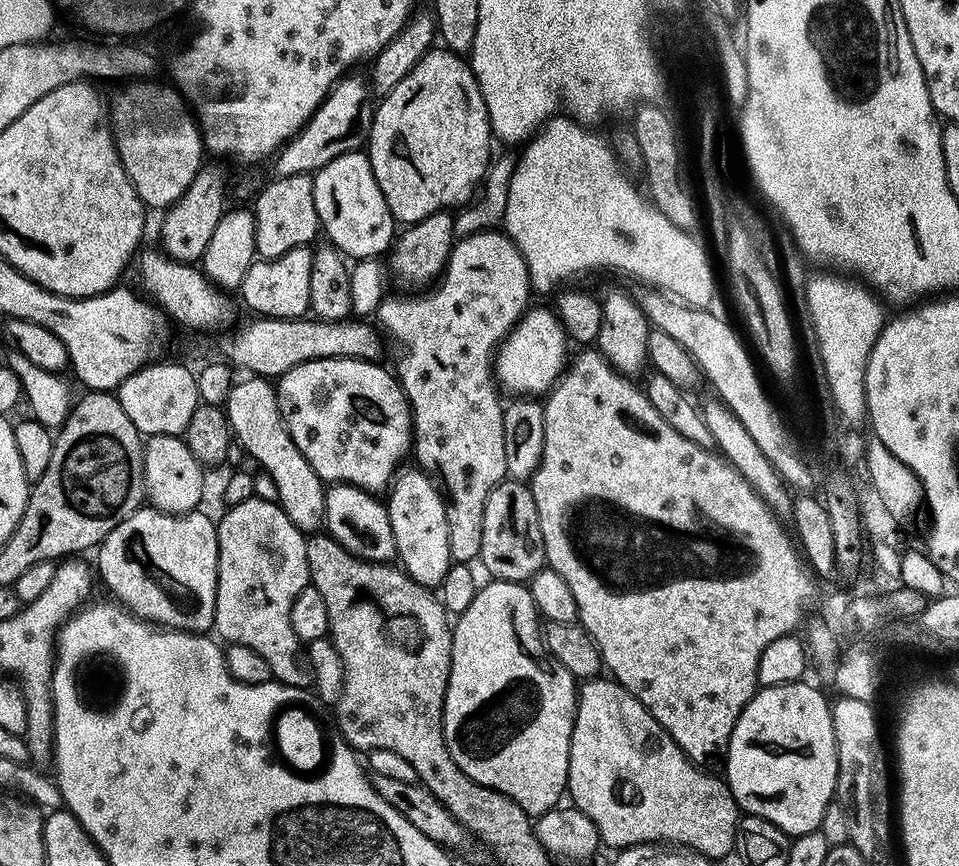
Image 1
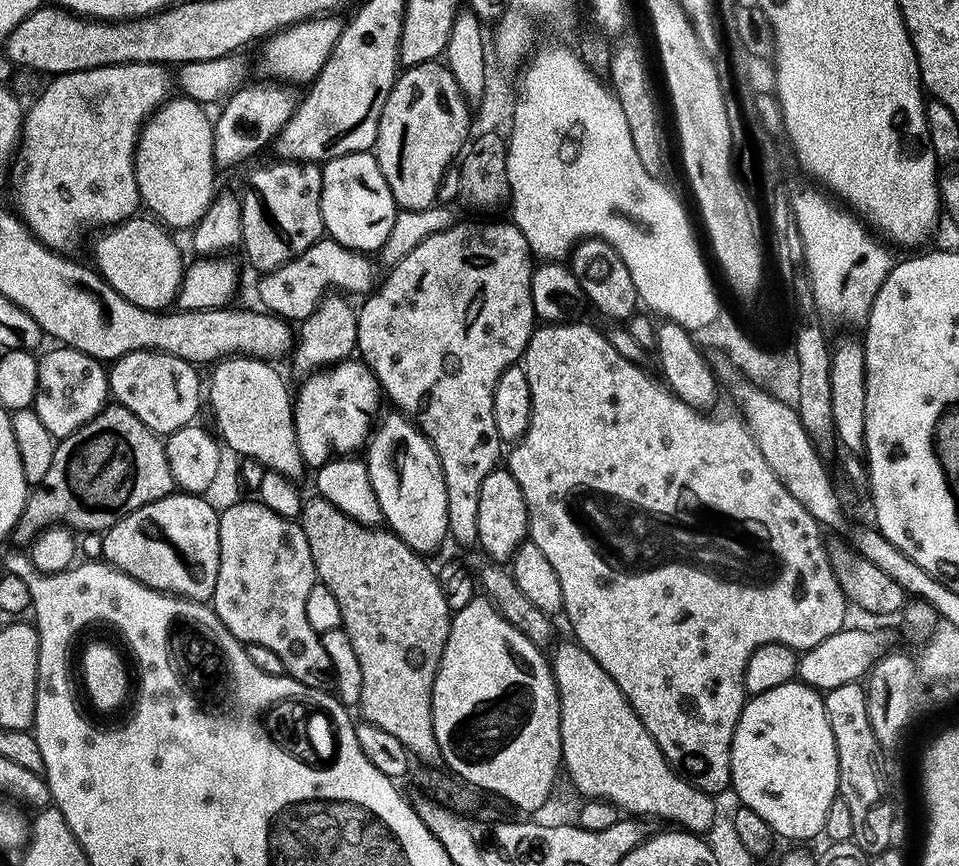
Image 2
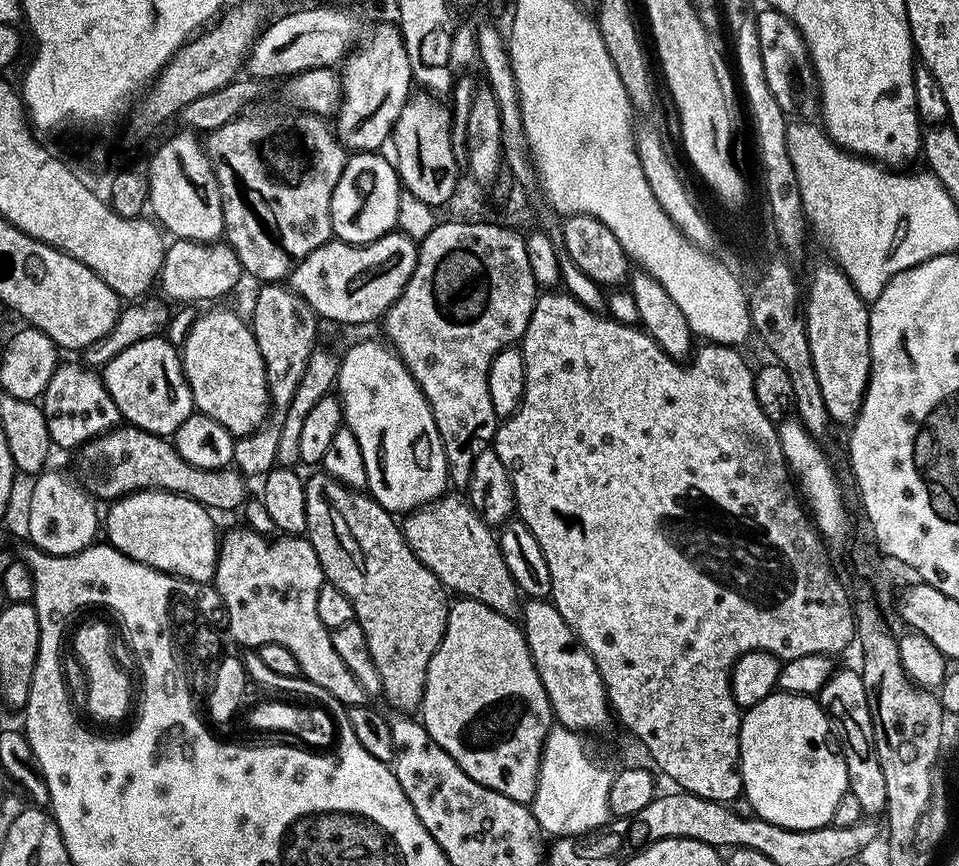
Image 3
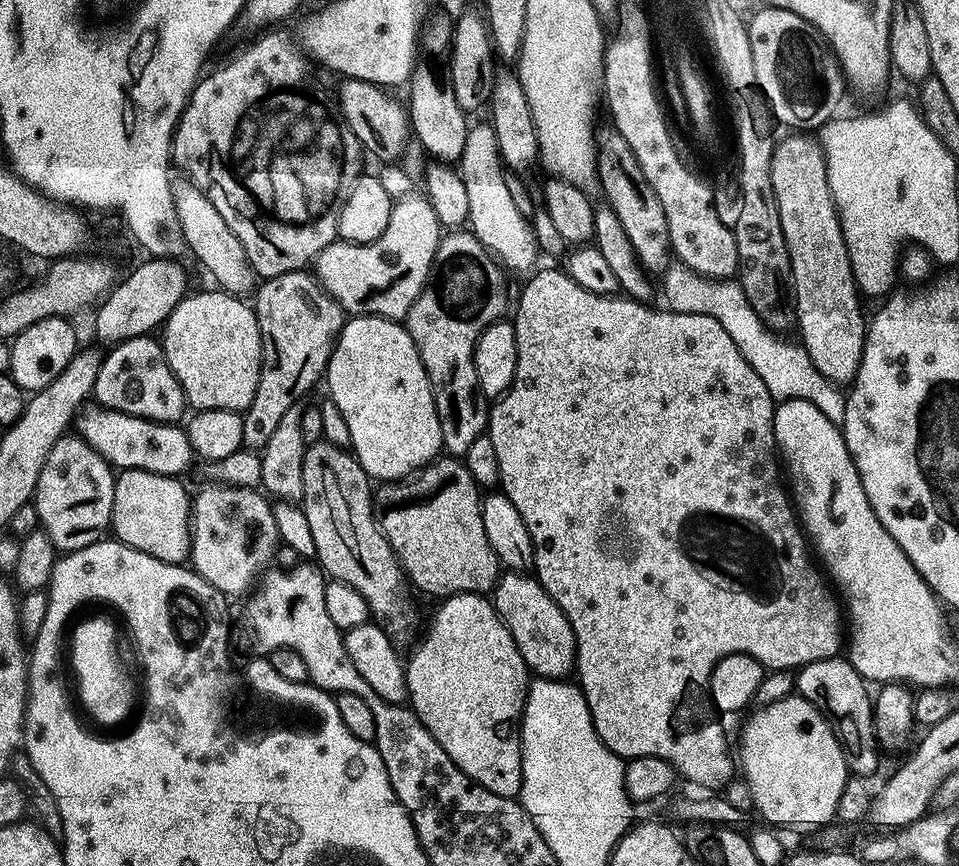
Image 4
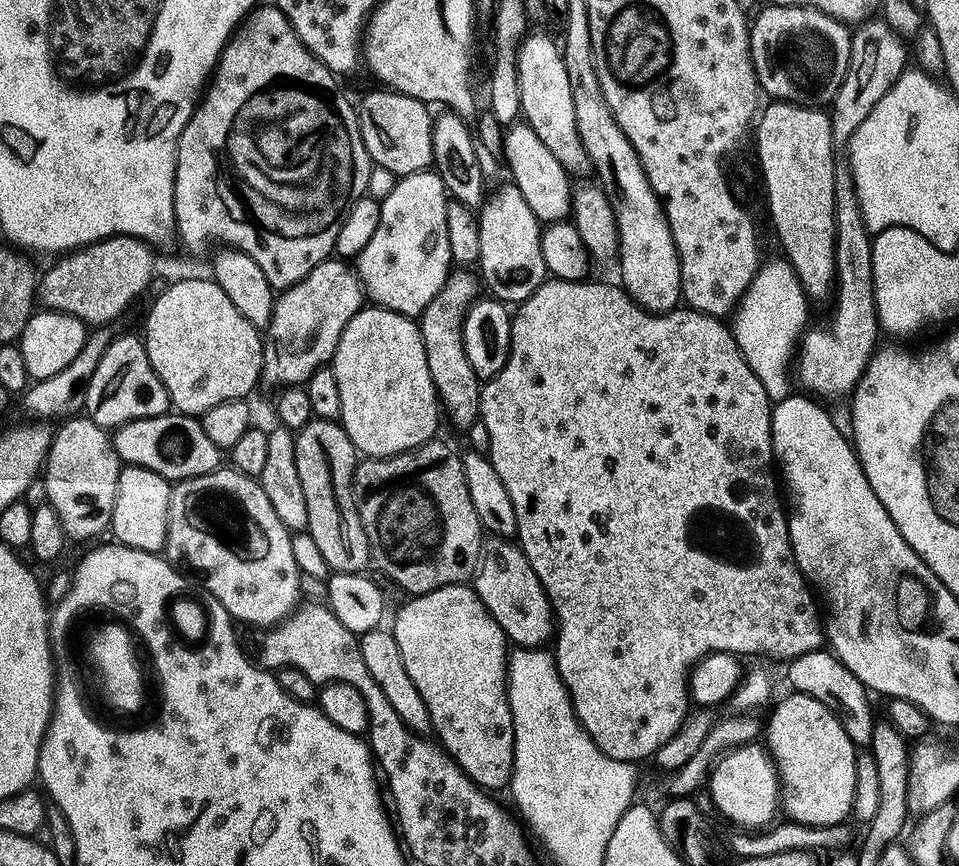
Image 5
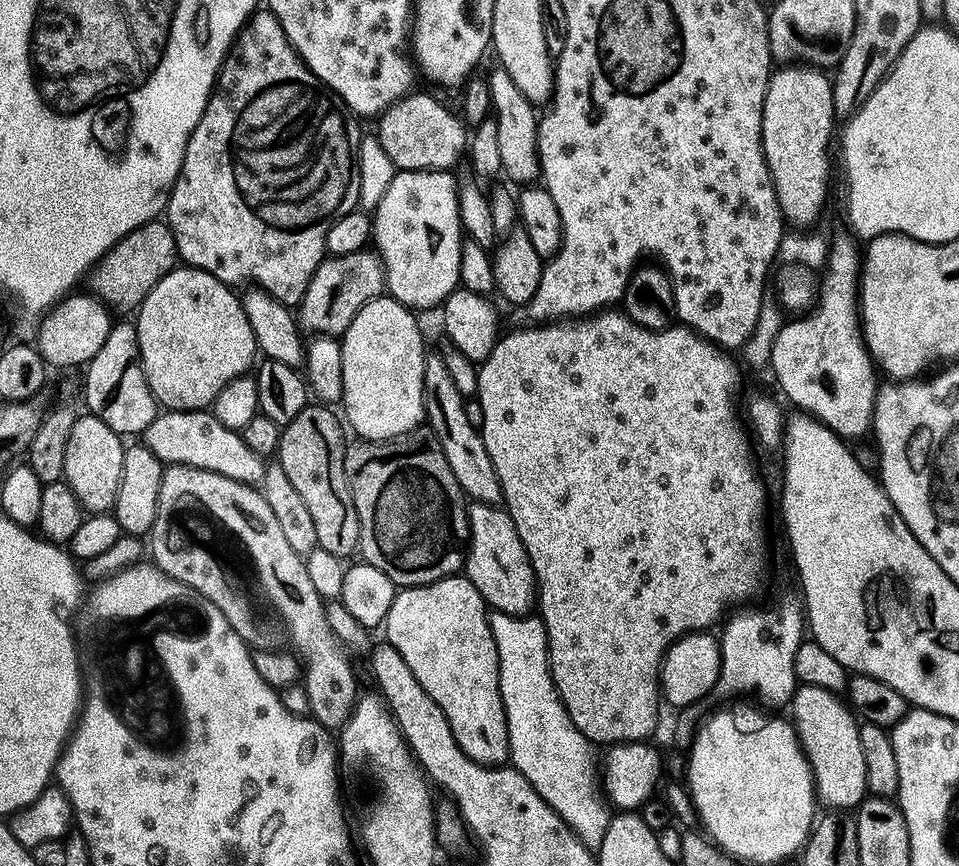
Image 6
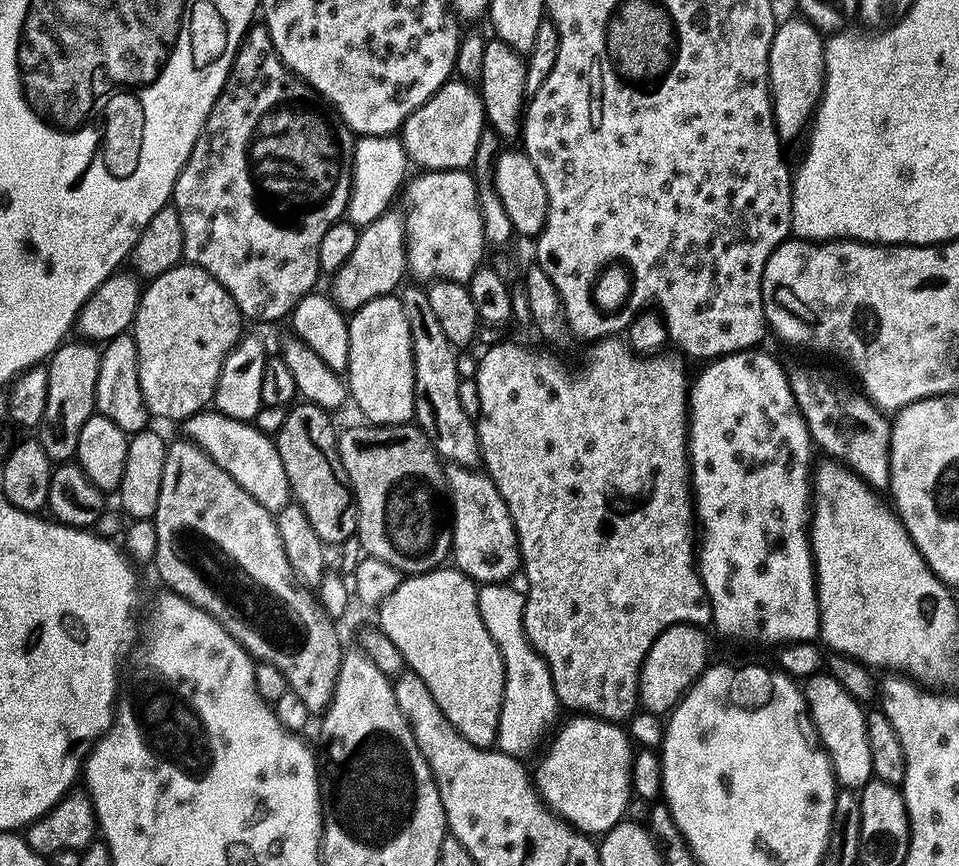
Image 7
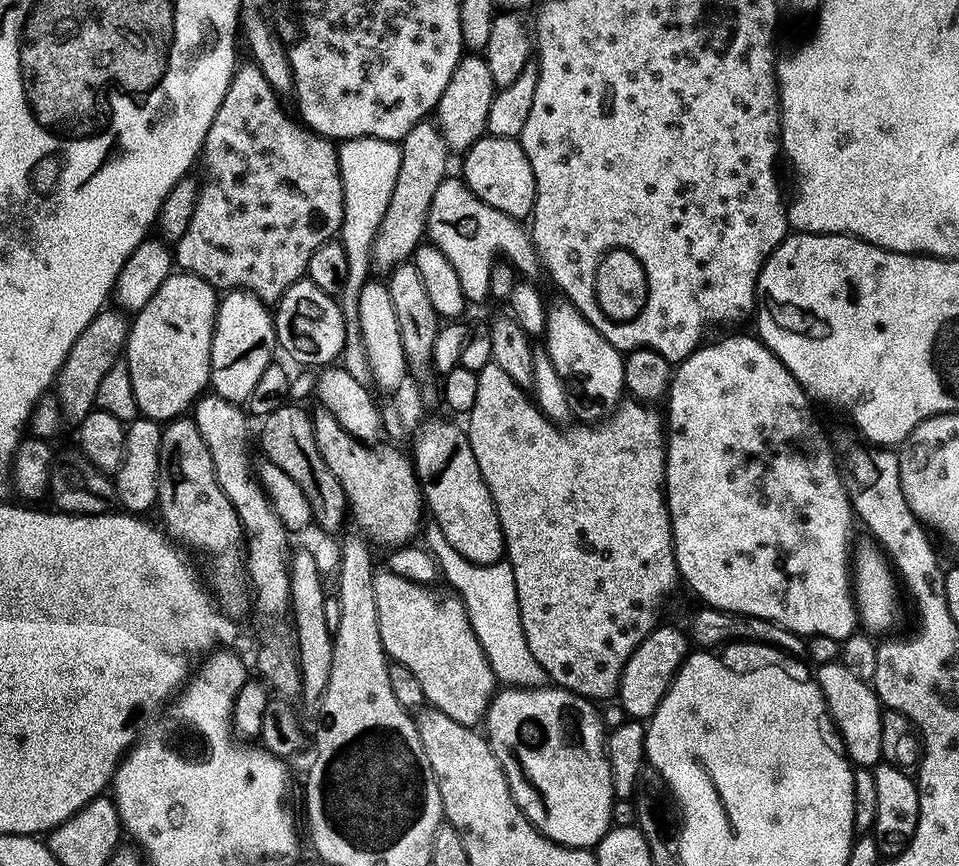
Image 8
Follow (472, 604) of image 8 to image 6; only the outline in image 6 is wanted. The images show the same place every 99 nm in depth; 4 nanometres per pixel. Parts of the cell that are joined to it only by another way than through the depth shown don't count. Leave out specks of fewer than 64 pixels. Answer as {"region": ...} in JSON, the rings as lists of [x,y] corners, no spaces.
{"region":[[[496,610],[488,617],[488,625],[500,659],[500,693],[508,723],[508,750],[511,767],[520,771],[549,806],[553,808],[568,829],[590,849],[599,849],[608,829],[610,808],[602,799],[598,787],[598,760],[592,757],[593,745],[574,726],[566,706],[560,700],[548,665],[548,635],[539,615],[514,616],[511,612]]]}

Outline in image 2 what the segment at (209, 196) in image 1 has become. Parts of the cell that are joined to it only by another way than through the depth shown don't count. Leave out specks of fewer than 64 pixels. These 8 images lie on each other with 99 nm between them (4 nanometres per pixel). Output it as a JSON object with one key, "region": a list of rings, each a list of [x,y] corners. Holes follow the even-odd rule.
{"region":[[[266,84],[264,86],[241,87],[227,99],[220,112],[212,133],[212,149],[217,165],[221,169],[232,168],[239,160],[247,158],[251,152],[259,148],[268,147],[281,132],[282,126],[289,121],[298,103],[297,97],[280,84]],[[228,104],[228,105],[227,105]]]}

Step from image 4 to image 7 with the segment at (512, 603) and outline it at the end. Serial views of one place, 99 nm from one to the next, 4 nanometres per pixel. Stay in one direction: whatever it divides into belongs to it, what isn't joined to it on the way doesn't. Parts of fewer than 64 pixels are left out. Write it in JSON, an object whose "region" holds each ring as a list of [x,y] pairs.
{"region":[[[452,466],[447,469],[448,498],[452,517],[451,559],[477,585],[503,584],[521,571],[520,543],[510,518],[510,510],[498,494],[494,482],[475,467]]]}

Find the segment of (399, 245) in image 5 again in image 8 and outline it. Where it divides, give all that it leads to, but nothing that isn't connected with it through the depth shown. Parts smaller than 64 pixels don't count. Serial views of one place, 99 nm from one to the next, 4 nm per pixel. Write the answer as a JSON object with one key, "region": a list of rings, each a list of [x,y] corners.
{"region":[[[444,177],[433,187],[432,197],[429,200],[429,209],[426,213],[426,234],[436,244],[435,248],[451,267],[458,274],[459,282],[462,284],[462,290],[471,303],[478,304],[489,292],[489,276],[491,266],[503,251],[503,257],[514,266],[519,273],[532,276],[535,270],[539,269],[538,257],[533,247],[531,235],[527,229],[516,222],[513,222],[506,214],[495,210],[486,203],[475,191],[464,181],[458,178]]]}

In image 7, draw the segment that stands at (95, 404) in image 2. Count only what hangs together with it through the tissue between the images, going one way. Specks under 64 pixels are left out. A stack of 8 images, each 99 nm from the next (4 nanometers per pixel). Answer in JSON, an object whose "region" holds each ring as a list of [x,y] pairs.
{"region":[[[205,410],[188,417],[183,421],[182,428],[187,439],[198,445],[219,468],[226,470],[226,474],[230,474],[230,478],[234,478],[234,482],[267,512],[275,514],[290,503],[286,470],[275,439],[262,434],[255,423],[230,418],[215,410]]]}

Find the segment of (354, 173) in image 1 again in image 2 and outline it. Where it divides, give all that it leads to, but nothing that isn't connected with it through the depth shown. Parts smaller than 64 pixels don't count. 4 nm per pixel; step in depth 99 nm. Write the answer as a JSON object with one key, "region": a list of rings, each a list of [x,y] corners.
{"region":[[[371,151],[346,154],[327,161],[322,171],[321,214],[325,233],[354,252],[372,254],[383,248],[396,221],[398,205],[375,155]]]}

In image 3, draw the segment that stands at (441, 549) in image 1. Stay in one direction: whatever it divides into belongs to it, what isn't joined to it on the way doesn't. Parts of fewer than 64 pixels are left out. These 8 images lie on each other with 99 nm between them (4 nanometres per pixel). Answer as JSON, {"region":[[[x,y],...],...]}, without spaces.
{"region":[[[364,340],[361,344],[354,345],[348,353],[343,353],[340,361],[340,373],[336,375],[335,387],[338,390],[340,388],[340,392],[338,391],[338,399],[342,405],[342,416],[346,421],[346,427],[354,434],[354,438],[358,438],[358,446],[362,450],[362,462],[366,466],[366,482],[368,483],[366,489],[367,495],[390,513],[399,514],[399,512],[404,512],[403,514],[408,514],[439,500],[441,496],[445,495],[447,488],[444,487],[449,487],[450,484],[446,450],[444,449],[442,438],[438,434],[438,426],[434,422],[434,416],[430,410],[430,406],[420,389],[420,385],[409,374],[408,367],[400,361],[395,351],[383,343],[381,344],[376,340]]]}

